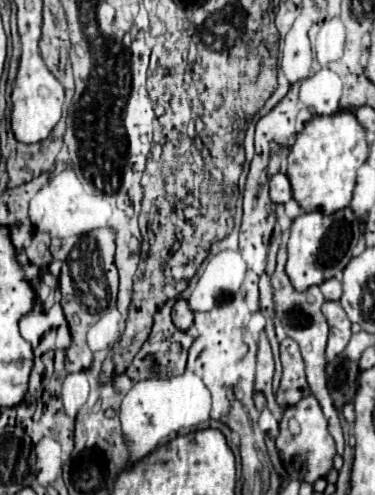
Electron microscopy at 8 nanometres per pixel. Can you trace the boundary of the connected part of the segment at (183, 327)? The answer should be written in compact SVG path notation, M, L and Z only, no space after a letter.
M178 299L174 309L172 309L172 321L174 325L180 329L180 331L188 331L188 327L192 325L194 321L194 313L190 311L188 303L184 299Z

